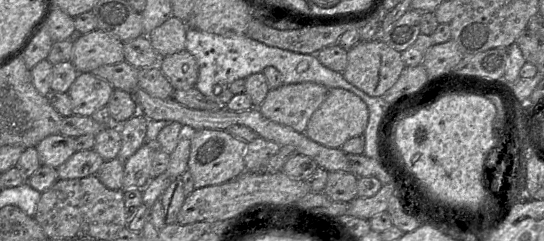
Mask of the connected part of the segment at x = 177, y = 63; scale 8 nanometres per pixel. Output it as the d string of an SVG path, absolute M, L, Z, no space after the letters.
M187 50L161 57L158 66L175 90L195 87L199 67L195 57Z

